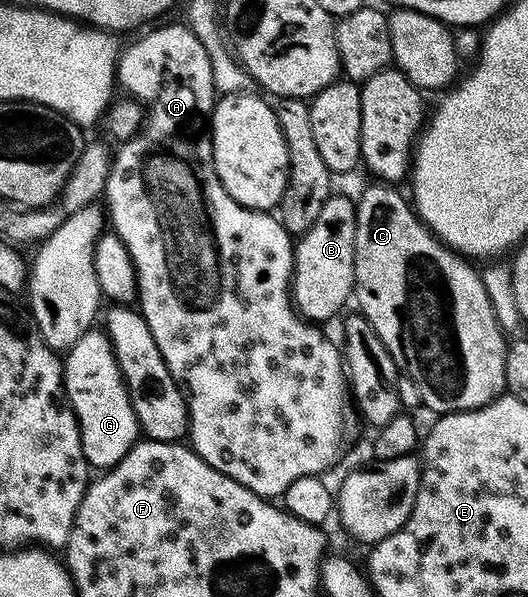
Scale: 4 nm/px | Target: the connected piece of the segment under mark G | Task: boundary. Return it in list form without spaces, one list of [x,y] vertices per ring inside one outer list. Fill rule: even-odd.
[[[99,328],[84,332],[66,351],[62,368],[62,388],[80,424],[80,441],[83,442],[84,456],[92,469],[113,468],[137,443],[141,431],[121,368],[117,364],[106,333]]]

